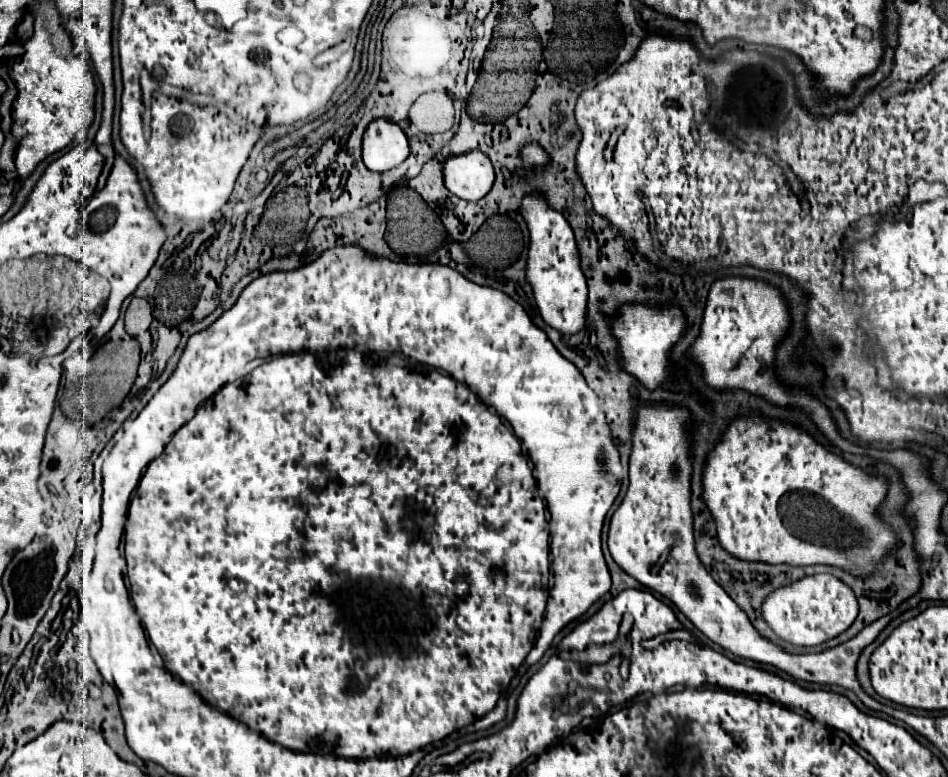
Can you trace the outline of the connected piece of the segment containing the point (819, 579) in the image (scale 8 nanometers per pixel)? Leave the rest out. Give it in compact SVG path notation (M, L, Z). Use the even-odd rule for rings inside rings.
M829 573L809 575L789 585L783 585L781 589L775 589L775 593L771 593L761 605L761 615L777 637L793 645L809 647L829 641L847 631L857 613L859 605L853 589L849 589L847 583Z

